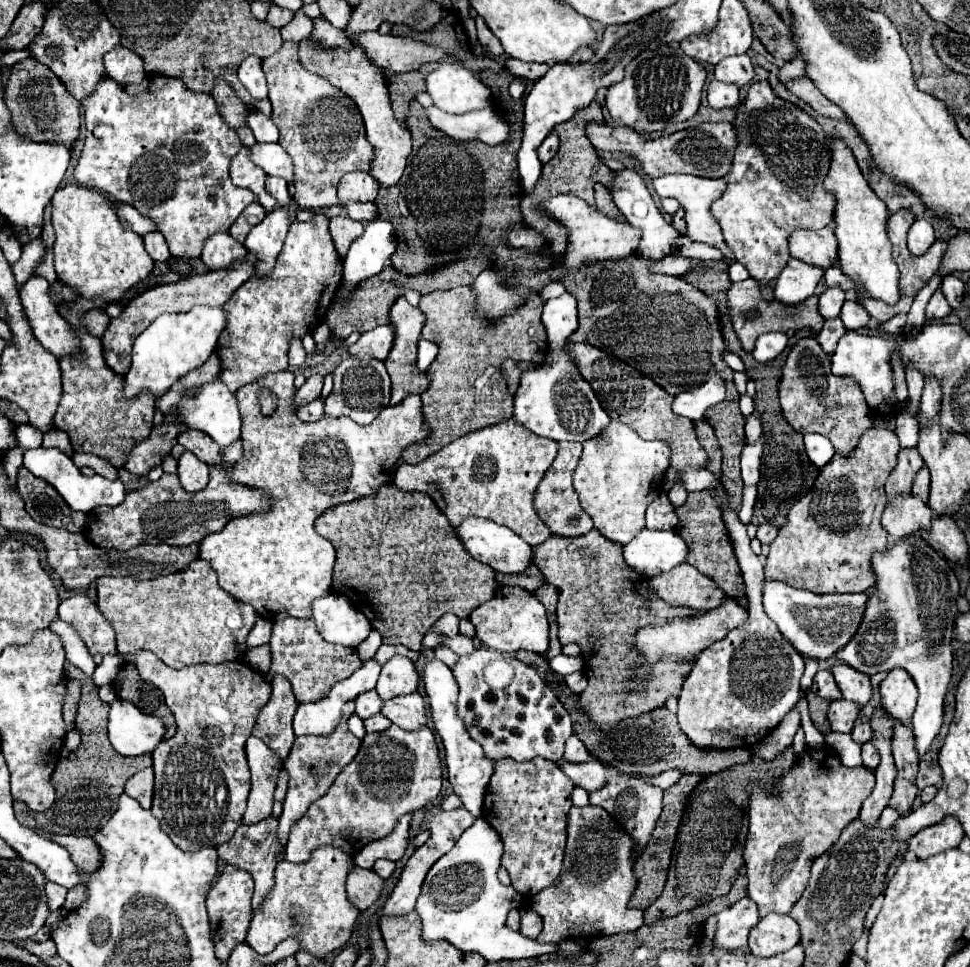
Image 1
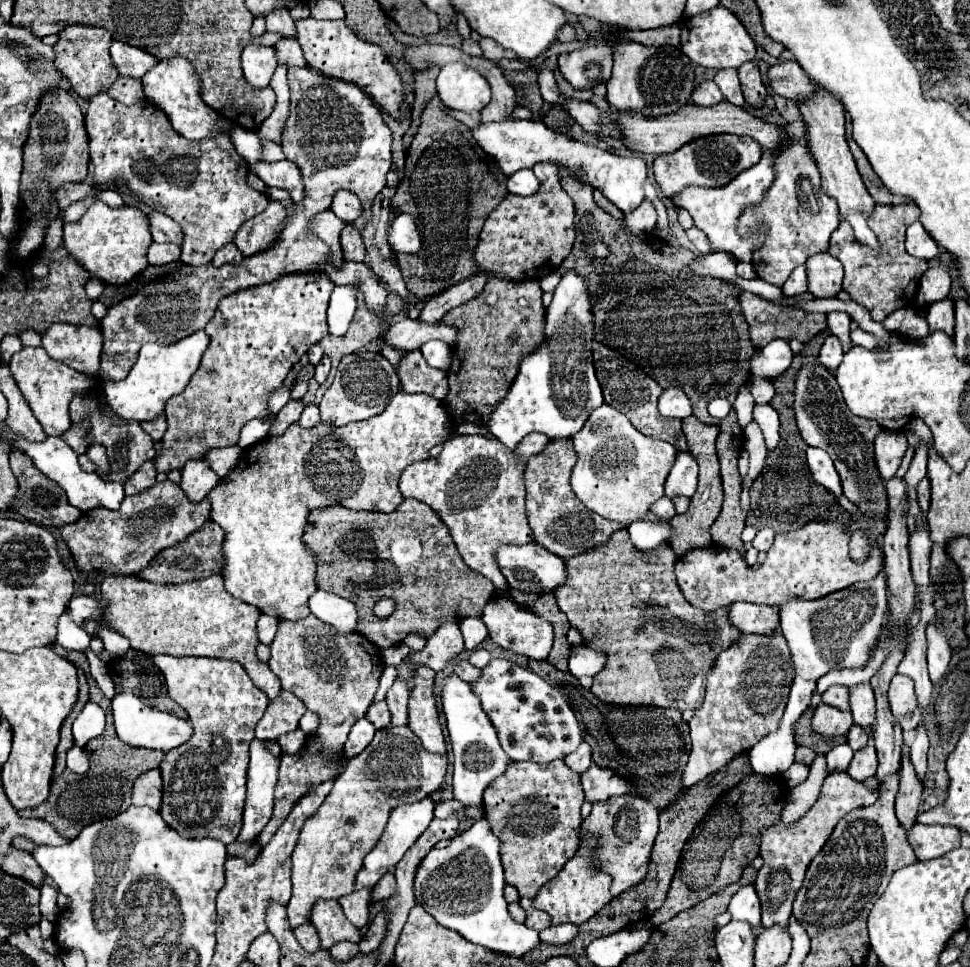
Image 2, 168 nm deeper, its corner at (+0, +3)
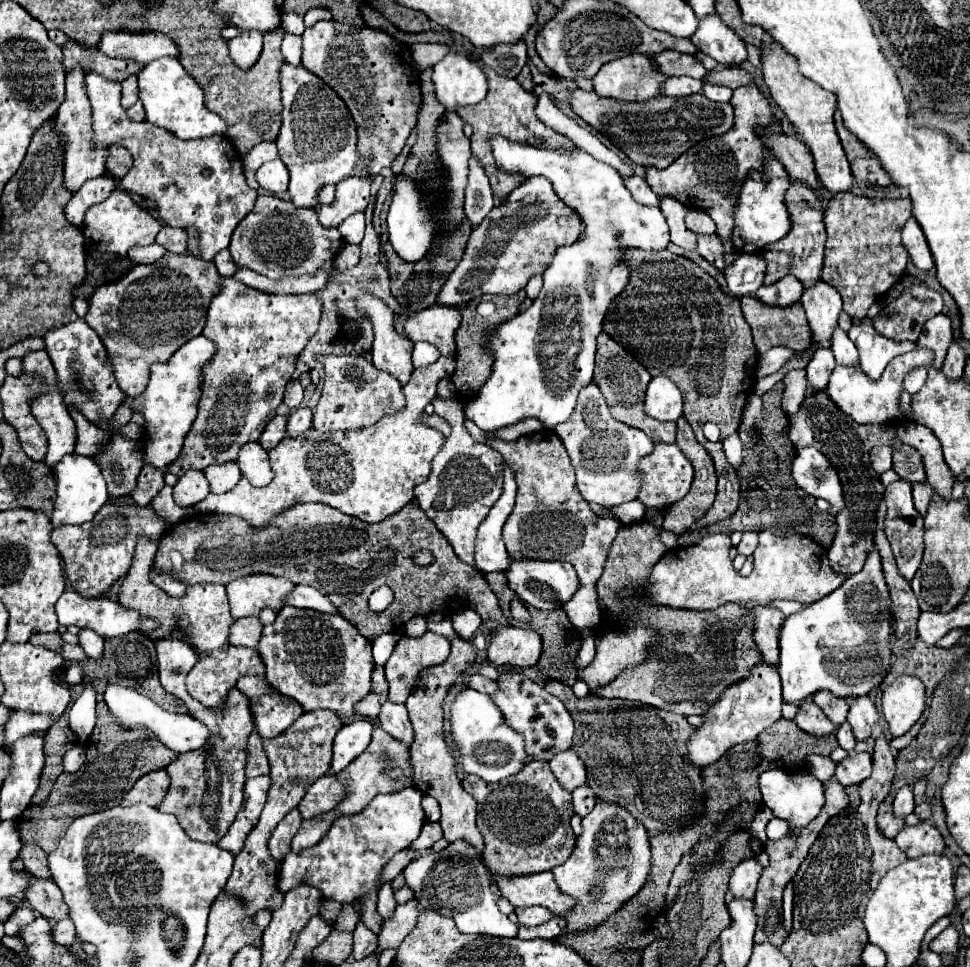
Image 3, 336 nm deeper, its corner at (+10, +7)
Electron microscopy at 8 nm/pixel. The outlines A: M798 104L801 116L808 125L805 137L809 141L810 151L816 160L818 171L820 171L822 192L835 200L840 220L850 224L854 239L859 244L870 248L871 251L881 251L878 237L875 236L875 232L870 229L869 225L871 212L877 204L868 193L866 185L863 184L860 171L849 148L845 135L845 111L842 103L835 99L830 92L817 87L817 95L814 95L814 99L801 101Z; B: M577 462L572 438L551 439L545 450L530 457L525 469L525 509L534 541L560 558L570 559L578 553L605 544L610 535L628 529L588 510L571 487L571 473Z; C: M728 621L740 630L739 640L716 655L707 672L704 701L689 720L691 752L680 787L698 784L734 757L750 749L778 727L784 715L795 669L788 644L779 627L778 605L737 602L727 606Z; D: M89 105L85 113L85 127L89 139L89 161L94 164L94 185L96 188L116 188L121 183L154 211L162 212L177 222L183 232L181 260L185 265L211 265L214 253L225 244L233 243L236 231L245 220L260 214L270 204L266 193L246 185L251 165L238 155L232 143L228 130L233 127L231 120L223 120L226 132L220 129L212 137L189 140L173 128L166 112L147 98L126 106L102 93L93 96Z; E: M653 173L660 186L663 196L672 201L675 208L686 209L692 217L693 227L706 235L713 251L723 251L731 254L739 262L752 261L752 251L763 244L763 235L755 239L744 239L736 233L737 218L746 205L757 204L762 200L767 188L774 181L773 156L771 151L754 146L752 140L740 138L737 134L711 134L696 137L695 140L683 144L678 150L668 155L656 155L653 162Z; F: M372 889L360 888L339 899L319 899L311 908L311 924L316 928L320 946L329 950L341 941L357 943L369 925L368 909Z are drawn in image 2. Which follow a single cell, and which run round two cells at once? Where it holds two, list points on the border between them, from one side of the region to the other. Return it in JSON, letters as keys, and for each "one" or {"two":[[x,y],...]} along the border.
{"A":"one","B":"one","C":{"two":[[779,630],[769,633],[745,631],[741,633]]},"D":"one","E":{"two":[[763,149],[755,163],[740,171],[727,183],[721,186],[688,184],[667,198]]},"F":{"two":[[338,899],[337,902],[345,916],[361,930]]}}

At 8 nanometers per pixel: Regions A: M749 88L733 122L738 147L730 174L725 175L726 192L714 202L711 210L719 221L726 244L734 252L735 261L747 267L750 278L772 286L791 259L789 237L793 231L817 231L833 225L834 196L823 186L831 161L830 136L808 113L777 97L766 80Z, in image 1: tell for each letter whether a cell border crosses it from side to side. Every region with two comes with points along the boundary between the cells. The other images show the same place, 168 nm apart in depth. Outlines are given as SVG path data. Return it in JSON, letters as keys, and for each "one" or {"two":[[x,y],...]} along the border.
{"A":"one"}

